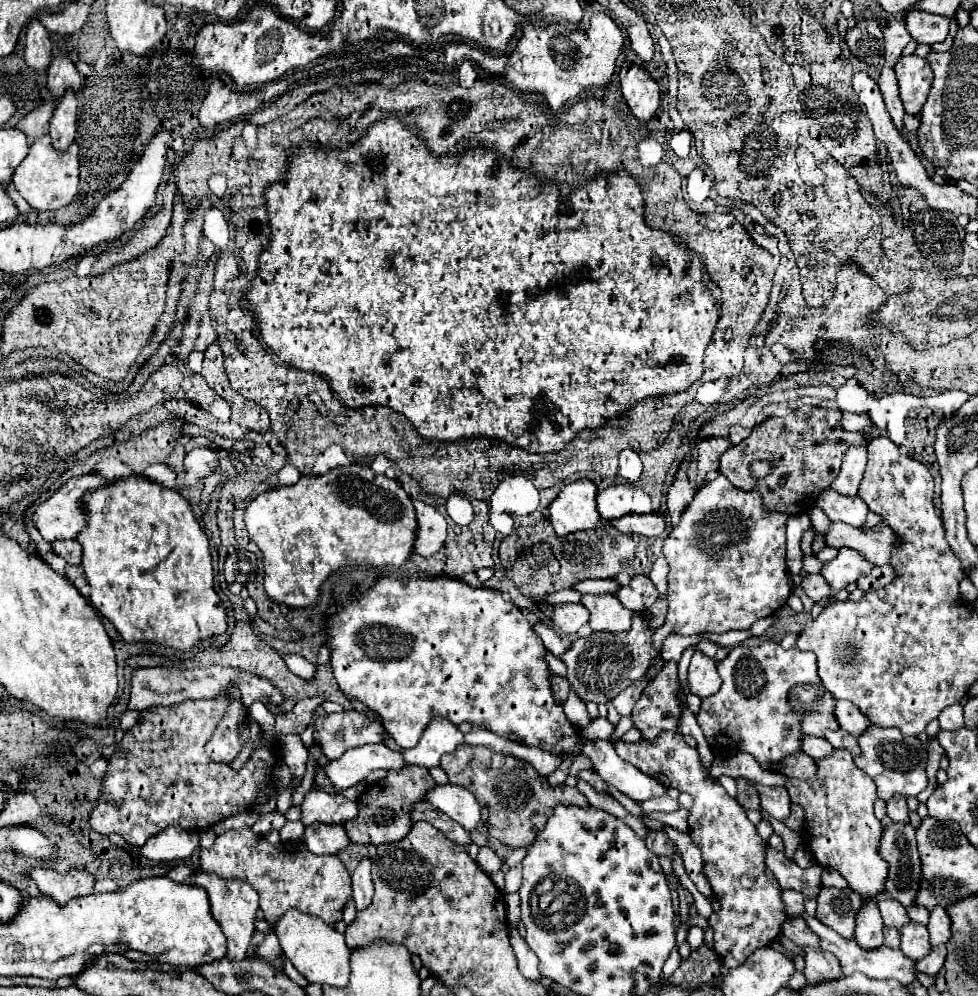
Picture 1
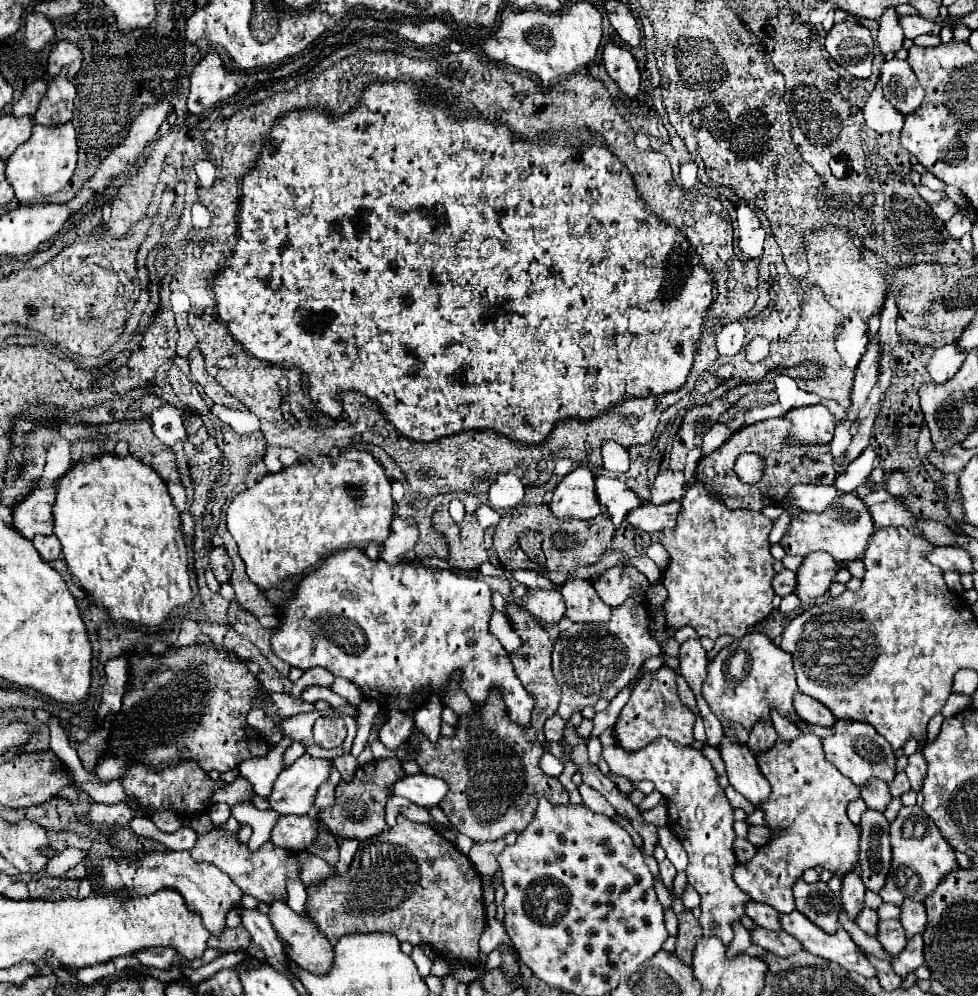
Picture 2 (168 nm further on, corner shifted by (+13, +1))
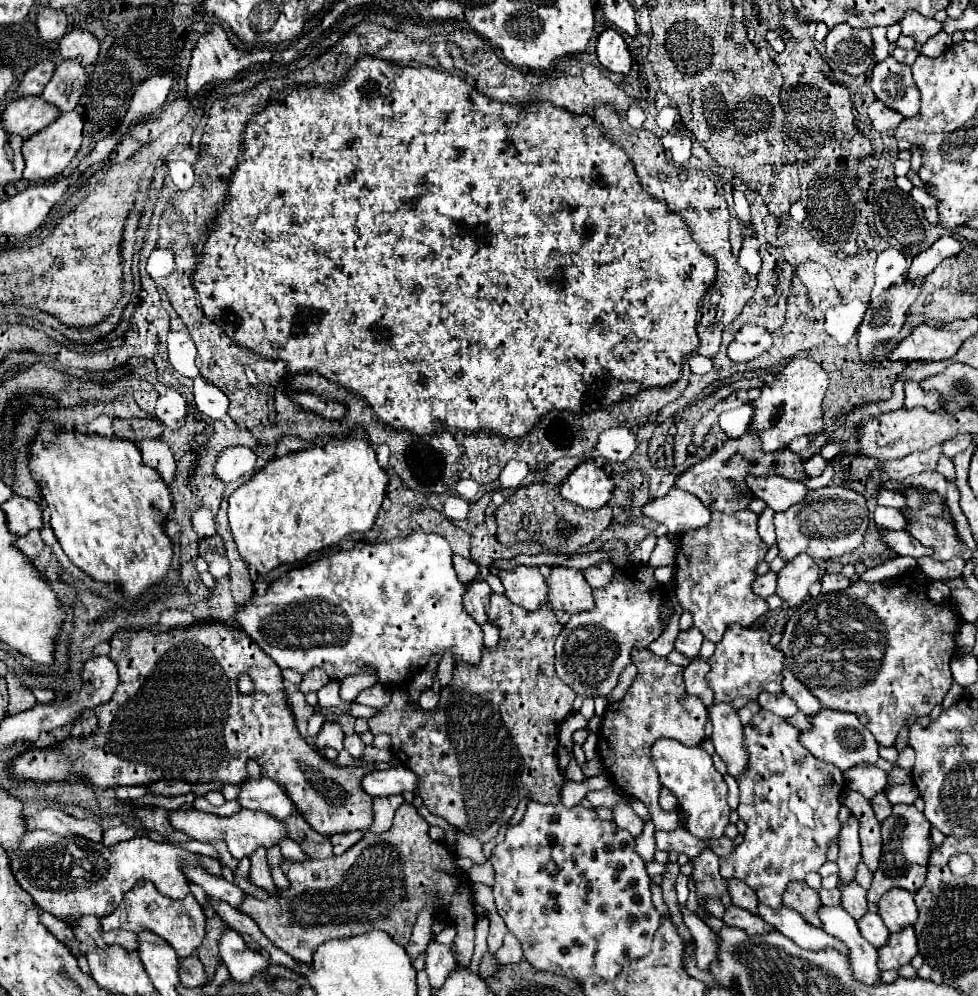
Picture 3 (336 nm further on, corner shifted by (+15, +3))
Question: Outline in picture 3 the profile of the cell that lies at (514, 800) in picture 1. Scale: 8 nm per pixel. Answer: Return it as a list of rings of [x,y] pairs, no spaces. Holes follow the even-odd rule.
[[[493,593],[491,595],[491,607],[487,609],[487,615],[489,615],[489,621],[497,623],[499,629],[501,629],[501,637],[499,637],[499,645],[495,651],[489,651],[489,649],[483,649],[483,657],[481,657],[481,663],[479,667],[471,667],[471,665],[465,665],[463,661],[455,661],[455,677],[451,681],[451,685],[447,689],[441,691],[441,701],[439,701],[439,709],[433,713],[433,711],[421,711],[415,703],[409,701],[407,693],[405,691],[393,691],[393,697],[391,697],[391,703],[387,707],[383,707],[379,711],[377,717],[369,719],[369,731],[373,735],[377,733],[389,733],[391,735],[391,753],[405,765],[409,767],[417,777],[419,777],[419,797],[423,799],[425,807],[433,813],[433,815],[439,815],[443,819],[447,819],[451,825],[455,825],[459,831],[467,833],[467,835],[473,835],[477,837],[481,843],[487,843],[491,841],[499,827],[505,825],[513,813],[515,813],[515,807],[521,799],[529,799],[529,801],[539,801],[539,803],[561,803],[561,789],[563,789],[563,783],[565,783],[565,777],[561,775],[561,769],[557,765],[557,759],[555,759],[555,749],[559,745],[559,723],[569,715],[571,711],[571,705],[575,701],[575,693],[555,675],[555,667],[553,667],[553,659],[555,659],[555,651],[553,651],[553,645],[555,645],[555,639],[561,631],[561,625],[557,623],[555,619],[555,613],[551,611],[551,607],[541,607],[537,611],[527,611],[523,607],[517,607],[513,601],[509,601],[505,595],[497,595]]]

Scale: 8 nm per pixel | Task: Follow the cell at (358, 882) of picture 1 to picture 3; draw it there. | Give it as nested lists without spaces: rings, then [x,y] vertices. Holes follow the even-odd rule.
[[[361,831],[333,835],[333,837],[331,837],[331,843],[333,843],[333,851],[335,851],[335,855],[343,855],[343,853],[345,853],[349,847],[353,847],[353,843],[357,843],[361,837],[363,837]]]

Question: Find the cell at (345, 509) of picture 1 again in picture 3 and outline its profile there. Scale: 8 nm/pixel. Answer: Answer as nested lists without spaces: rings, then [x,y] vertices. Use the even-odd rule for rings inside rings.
[[[361,429],[325,447],[275,457],[229,497],[229,525],[241,559],[265,575],[283,563],[303,561],[311,551],[336,545],[345,535],[367,533],[381,511],[387,481]]]

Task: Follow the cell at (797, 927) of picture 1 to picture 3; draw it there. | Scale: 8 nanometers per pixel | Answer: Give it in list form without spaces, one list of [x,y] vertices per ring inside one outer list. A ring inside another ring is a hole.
[[[729,881],[729,897],[733,901],[733,905],[741,907],[741,909],[747,909],[751,913],[757,913],[757,905],[759,905],[759,899],[755,895],[753,889],[749,889],[745,883],[741,881]]]

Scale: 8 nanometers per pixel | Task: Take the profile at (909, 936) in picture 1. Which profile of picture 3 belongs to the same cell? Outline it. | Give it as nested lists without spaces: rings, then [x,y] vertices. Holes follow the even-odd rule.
[[[867,913],[867,915],[863,915],[857,925],[859,925],[861,935],[863,935],[873,947],[881,949],[881,947],[889,941],[889,935],[891,935],[891,933],[889,933],[889,929],[885,927],[885,923],[881,923],[881,919],[879,919],[877,913]]]

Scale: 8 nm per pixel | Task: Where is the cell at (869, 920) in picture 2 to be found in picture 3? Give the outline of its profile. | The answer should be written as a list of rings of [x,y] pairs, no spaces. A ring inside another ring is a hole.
[[[855,881],[849,883],[847,887],[841,885],[841,893],[843,893],[843,903],[841,907],[853,915],[853,919],[861,919],[861,915],[867,913],[867,899],[865,899],[865,889],[859,887]]]

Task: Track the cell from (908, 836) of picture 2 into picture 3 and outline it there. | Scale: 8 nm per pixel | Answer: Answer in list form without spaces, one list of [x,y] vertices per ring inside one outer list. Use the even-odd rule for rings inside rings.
[[[893,805],[893,813],[881,823],[881,833],[883,833],[883,857],[875,871],[871,889],[867,891],[869,903],[879,903],[881,895],[885,895],[885,891],[893,887],[917,893],[919,887],[925,885],[929,855],[933,849],[931,823],[925,819],[921,811],[915,809],[915,805]]]

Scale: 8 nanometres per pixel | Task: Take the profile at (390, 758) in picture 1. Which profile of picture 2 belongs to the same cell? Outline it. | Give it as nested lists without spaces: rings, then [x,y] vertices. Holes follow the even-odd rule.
[[[311,755],[299,757],[291,767],[285,767],[271,795],[267,797],[269,809],[279,815],[307,815],[307,811],[315,803],[315,793],[323,781],[327,781],[331,771],[329,759],[313,759]]]

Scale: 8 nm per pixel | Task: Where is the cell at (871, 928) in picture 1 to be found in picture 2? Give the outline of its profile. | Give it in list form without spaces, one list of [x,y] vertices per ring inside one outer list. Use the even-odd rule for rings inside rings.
[[[857,869],[849,871],[843,879],[843,885],[841,885],[841,901],[843,901],[843,907],[845,911],[849,913],[851,919],[857,917],[859,909],[863,909],[863,897],[865,897],[865,885],[861,881],[861,875]]]

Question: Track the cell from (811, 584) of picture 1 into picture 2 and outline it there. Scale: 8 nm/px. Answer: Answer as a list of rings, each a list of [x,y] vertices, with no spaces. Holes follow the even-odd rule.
[[[781,569],[779,573],[775,573],[771,585],[773,585],[775,595],[779,595],[779,597],[785,597],[785,595],[793,593],[795,591],[795,571]]]

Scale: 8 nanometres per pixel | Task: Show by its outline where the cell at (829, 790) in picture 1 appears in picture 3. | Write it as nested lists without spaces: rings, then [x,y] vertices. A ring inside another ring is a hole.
[[[761,709],[745,727],[743,735],[745,749],[749,751],[749,763],[737,779],[741,791],[737,813],[747,823],[747,833],[733,855],[721,861],[721,875],[725,879],[739,879],[747,883],[757,893],[761,903],[777,909],[783,905],[785,887],[795,879],[805,879],[805,875],[811,871],[819,871],[819,867],[827,861],[825,853],[829,849],[829,843],[839,841],[841,823],[837,815],[841,807],[841,793],[845,789],[845,777],[837,767],[813,757],[799,743],[799,729],[769,711]]]

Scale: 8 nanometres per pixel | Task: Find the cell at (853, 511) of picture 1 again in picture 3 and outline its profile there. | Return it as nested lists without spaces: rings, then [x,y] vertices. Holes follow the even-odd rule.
[[[779,475],[771,477],[747,477],[747,483],[751,491],[767,503],[767,507],[775,511],[785,511],[791,507],[791,503],[801,503],[805,499],[805,493],[809,493],[807,485],[801,481],[785,479]]]

